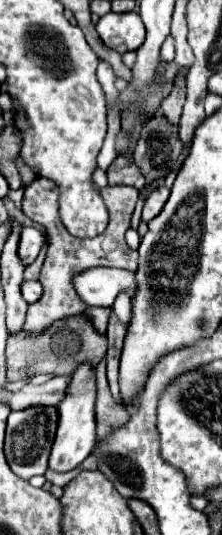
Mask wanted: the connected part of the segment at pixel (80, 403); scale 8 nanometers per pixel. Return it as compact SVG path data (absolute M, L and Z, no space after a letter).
M90 361L80 363L72 375L70 383L66 387L64 399L56 405L58 409L58 429L56 429L56 439L52 445L50 453L50 469L54 471L70 471L78 467L94 449L96 445L96 367Z

